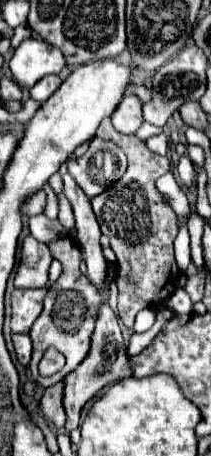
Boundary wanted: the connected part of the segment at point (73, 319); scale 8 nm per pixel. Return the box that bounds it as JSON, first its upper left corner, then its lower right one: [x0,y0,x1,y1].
[30,236,104,388]

